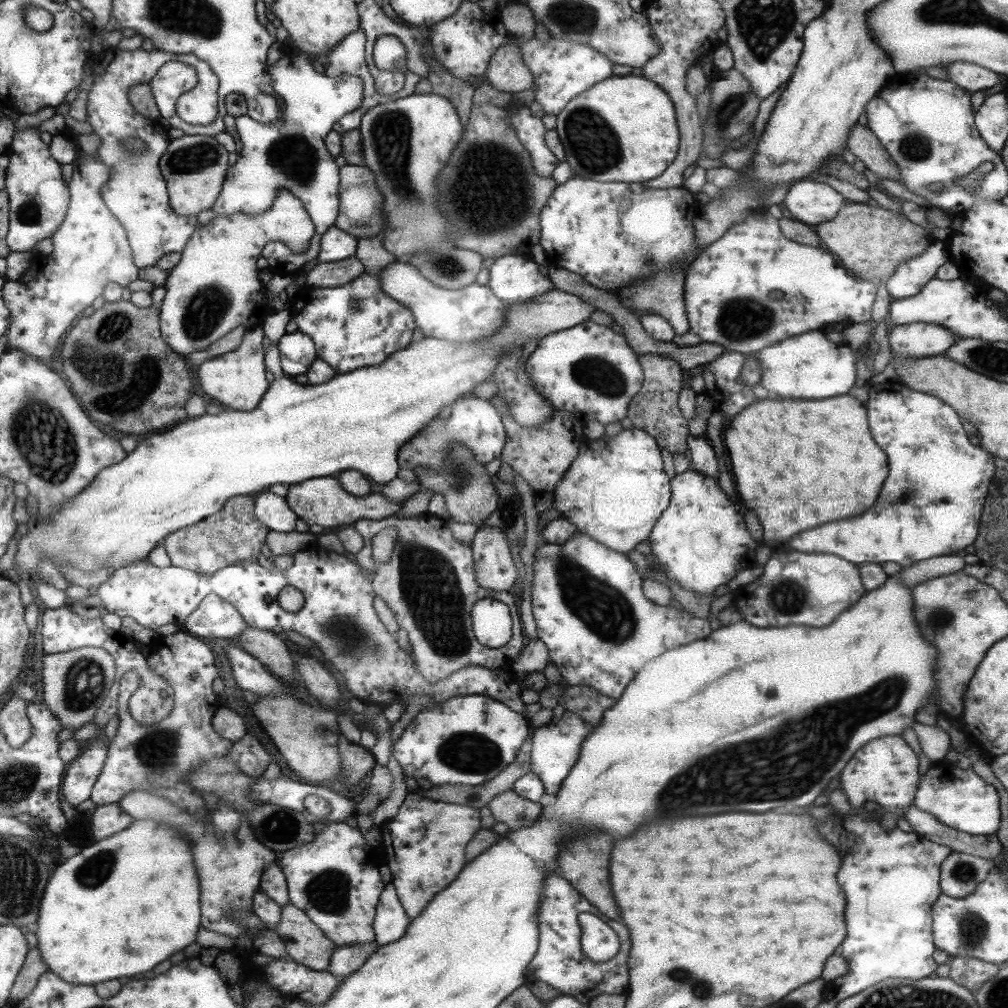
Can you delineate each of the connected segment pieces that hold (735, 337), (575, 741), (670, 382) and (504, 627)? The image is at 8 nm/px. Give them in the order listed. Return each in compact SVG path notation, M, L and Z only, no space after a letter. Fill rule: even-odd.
M761 210L750 215L750 218L746 218L742 222L734 223L734 227L726 231L726 234L722 235L721 239L718 239L716 243L710 244L709 247L704 248L699 256L694 259L694 262L689 264L686 278L685 302L688 310L690 332L698 335L702 339L702 342L720 344L726 351L738 352L746 356L746 358L750 360L750 364L745 364L744 371L742 372L742 381L744 381L745 384L754 386L754 384L760 382L760 376L762 376L762 370L760 366L756 364L754 358L756 353L764 350L766 346L774 344L774 342L780 342L780 340L784 340L784 338L792 338L792 336L802 334L802 332L806 332L806 330L820 330L820 328L826 326L826 324L832 326L840 322L845 325L854 325L868 322L868 320L872 319L872 304L874 304L874 300L876 300L876 291L876 284L864 279L856 280L846 268L838 266L838 262L834 260L832 254L820 250L820 246L806 246L804 244L792 242L792 240L786 238L780 230L779 220L773 217L769 212Z
M557 704L549 722L533 728L530 735L533 747L531 752L532 772L545 782L546 796L557 796L570 771L581 758L581 747L592 731L592 726L578 713L570 712L564 705Z
M658 354L641 355L644 370L644 386L629 405L628 418L636 428L648 432L656 438L662 449L668 452L686 452L688 443L688 424L686 417L680 410L680 393L684 384L684 372L672 357L662 357Z
M482 599L473 606L473 632L482 646L496 649L512 638L512 618L506 604L496 599Z

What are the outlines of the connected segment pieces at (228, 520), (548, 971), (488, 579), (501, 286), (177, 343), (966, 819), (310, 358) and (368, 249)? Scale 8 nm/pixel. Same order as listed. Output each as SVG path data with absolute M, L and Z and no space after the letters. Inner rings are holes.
M236 496L230 499L217 514L169 535L165 539L164 548L172 566L212 575L238 561L258 560L269 532L268 525L264 526L260 519L254 518L254 500L250 496Z
M560 873L546 876L544 883L545 896L542 898L538 920L540 921L540 944L537 955L529 964L529 982L544 982L556 990L560 990L564 996L572 996L578 1002L589 1006L590 1001L600 994L626 994L629 986L628 952L630 952L630 934L628 928L616 920L610 920L608 924L622 936L622 952L606 962L597 963L586 959L584 946L581 945L581 913L600 915L600 910L586 900L581 892L573 888L572 882L561 877Z
M479 527L471 550L482 588L508 592L519 577L510 551L509 534L502 528Z
M504 255L498 257L489 269L490 279L487 285L506 305L530 302L536 296L542 296L548 290L555 288L552 281L540 273L538 265L530 256Z
M282 188L282 190L278 190L277 198L274 199L272 206L270 206L268 210L262 212L262 214L254 214L254 216L250 216L250 214L240 212L230 216L218 216L214 217L208 224L194 231L192 238L188 242L188 246L186 246L185 250L181 252L182 258L180 258L180 262L178 262L172 270L168 271L166 282L163 285L166 289L166 294L162 305L160 306L162 337L166 342L168 342L170 348L172 348L174 352L192 354L192 352L198 352L198 350L208 349L210 344L213 344L216 340L219 340L219 338L222 338L222 336L225 336L234 328L244 329L245 326L248 326L249 330L252 329L252 326L262 326L262 320L267 318L273 312L272 308L268 308L268 302L266 302L266 290L264 290L264 284L260 284L258 268L256 268L256 262L258 262L258 258L260 258L262 248L265 248L269 242L280 240L280 242L286 242L294 252L302 254L302 252L308 250L308 244L310 244L310 240L312 240L312 236L315 234L314 230L315 224L312 222L311 216L308 214L306 208L304 208L303 202L299 198L296 198L294 194Z
M944 760L931 764L928 772L921 776L914 806L936 817L946 827L971 836L994 835L1000 826L1000 802L996 788L988 782L984 784L973 770L956 768Z
M298 330L279 338L278 349L282 358L281 368L285 375L291 378L306 375L318 358L316 346L311 337Z
M378 236L358 238L356 257L362 261L364 272L377 278L386 266L398 261L396 255L383 247L383 241Z

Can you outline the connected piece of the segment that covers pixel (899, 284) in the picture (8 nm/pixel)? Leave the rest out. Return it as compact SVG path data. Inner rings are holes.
M935 240L922 255L902 263L896 273L888 279L886 288L889 296L893 300L917 295L948 262L950 262L948 242Z

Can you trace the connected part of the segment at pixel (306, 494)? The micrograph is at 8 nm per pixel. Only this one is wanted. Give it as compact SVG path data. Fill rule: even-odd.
M336 475L333 477L321 477L321 478L306 480L305 483L297 483L294 485L290 485L288 488L288 493L286 494L286 496L284 496L284 498L286 499L286 501L288 501L288 507L290 507L290 509L292 509L294 513L296 513L296 516L298 516L298 518L304 520L304 522L306 522L306 524L308 525L318 524L318 526L323 526L323 528L334 528L334 526L346 527L347 525L352 524L352 522L357 523L358 520L362 520L362 519L382 520L388 517L392 517L398 514L398 511L402 510L402 507L404 507L404 503L408 501L407 499L404 500L404 502L400 502L400 504L396 504L396 502L393 502L392 500L390 500L388 496L384 496L384 494L382 493L370 493L368 494L368 496L354 496L353 493L350 493L344 486L341 485L341 482L337 480Z

